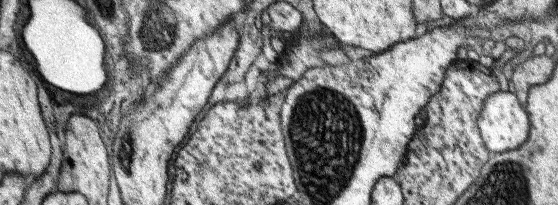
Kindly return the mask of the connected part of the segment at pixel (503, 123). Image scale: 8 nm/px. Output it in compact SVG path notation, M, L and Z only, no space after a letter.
M499 91L486 98L478 118L482 140L491 154L508 153L519 148L529 136L529 113L510 91Z

